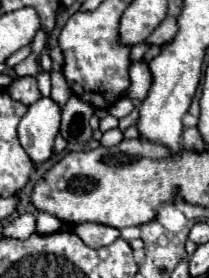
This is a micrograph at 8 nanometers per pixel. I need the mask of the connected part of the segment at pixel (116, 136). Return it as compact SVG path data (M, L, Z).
M112 128L112 130L104 132L104 136L100 140L100 146L106 146L108 148L108 146L116 146L120 142L122 142L122 132L118 128Z

